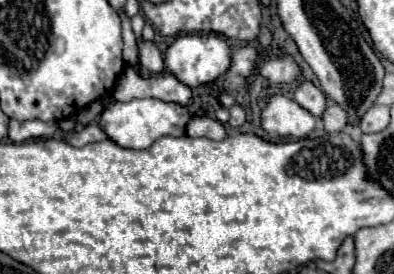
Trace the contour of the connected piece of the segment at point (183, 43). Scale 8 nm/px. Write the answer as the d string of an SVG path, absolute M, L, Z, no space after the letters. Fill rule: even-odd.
M198 33L178 35L174 39L174 43L164 53L164 69L188 87L200 87L204 83L212 83L216 77L220 77L228 71L230 63L232 63L230 47L216 33L210 33L210 35L198 35Z

